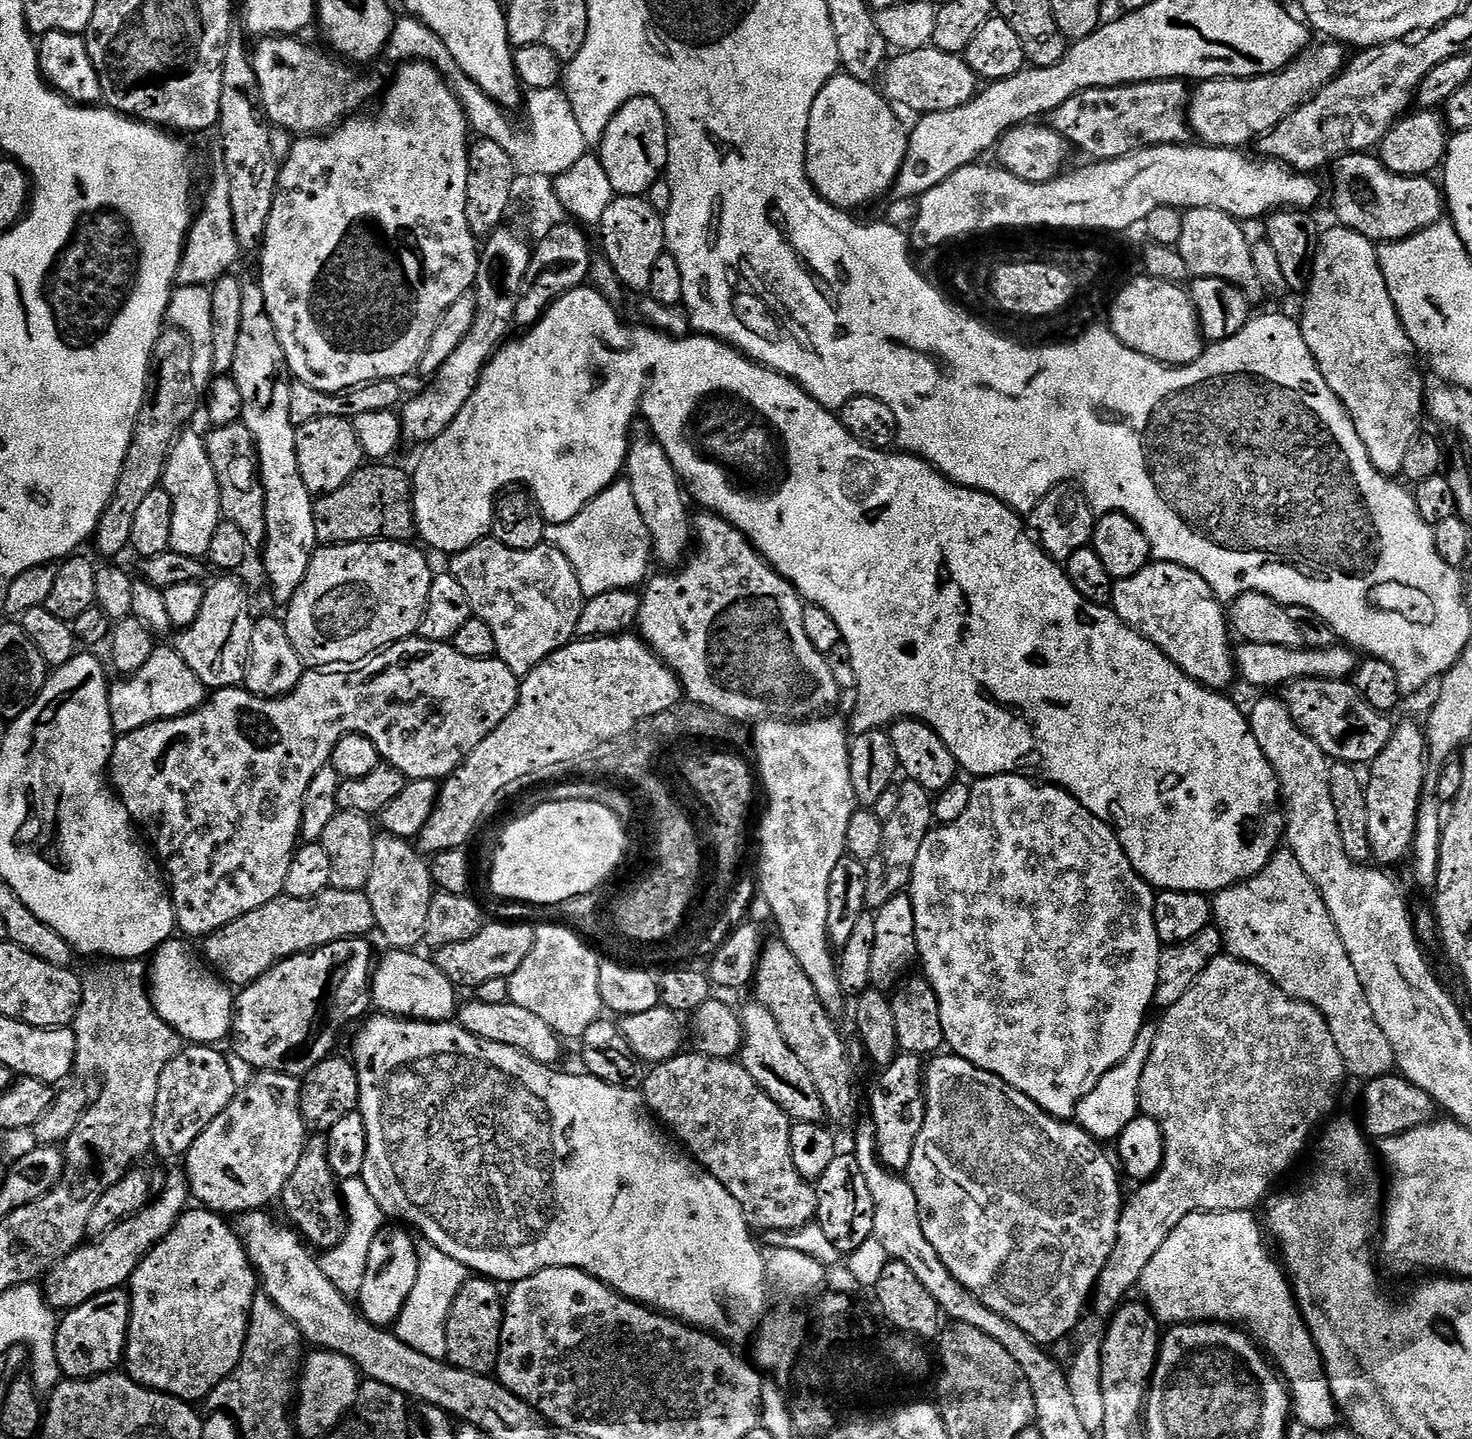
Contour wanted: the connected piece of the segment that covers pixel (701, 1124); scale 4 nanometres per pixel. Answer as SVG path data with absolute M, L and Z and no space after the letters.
M695 1050L681 1051L679 1056L663 1060L645 1075L642 1095L652 1115L690 1153L697 1164L718 1178L742 1206L749 1228L757 1233L792 1232L816 1219L816 1189L798 1174L794 1154L790 1154L793 1121L780 1109L778 1102L754 1082L739 1059L708 1057Z

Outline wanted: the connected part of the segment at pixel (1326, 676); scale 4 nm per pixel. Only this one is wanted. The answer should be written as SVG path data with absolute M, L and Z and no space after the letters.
M1244 642L1235 649L1234 655L1241 681L1244 679L1256 688L1264 688L1260 690L1276 690L1276 687L1287 686L1294 680L1348 680L1358 667L1358 656L1354 653L1351 647L1340 642L1331 648L1291 648Z

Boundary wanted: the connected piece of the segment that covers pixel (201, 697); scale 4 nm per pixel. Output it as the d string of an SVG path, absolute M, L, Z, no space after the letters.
M157 647L150 654L150 662L142 670L131 673L121 684L113 683L110 688L112 697L112 730L123 734L133 732L142 726L150 726L159 720L178 718L196 711L204 705L206 689L204 683L186 666L175 647Z

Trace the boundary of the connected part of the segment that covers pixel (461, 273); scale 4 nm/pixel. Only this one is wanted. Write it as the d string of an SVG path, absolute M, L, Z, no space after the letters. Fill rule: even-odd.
M408 62L403 65L404 68L392 80L392 85L388 88L388 93L384 96L384 105L380 108L376 120L372 116L364 116L368 114L357 114L342 124L336 125L330 132L323 133L319 136L301 136L295 142L296 145L288 152L288 157L283 157L280 166L280 177L278 178L278 186L276 187L276 197L274 198L274 210L270 210L270 222L264 231L264 243L259 249L260 256L260 277L258 283L264 294L266 308L270 314L270 318L274 322L274 328L278 334L278 338L282 342L282 350L286 350L286 362L288 369L292 372L293 377L299 383L310 386L314 390L322 390L323 392L347 392L354 388L359 388L365 384L369 384L372 380L400 380L404 378L407 372L415 373L420 366L420 360L426 354L426 350L430 346L430 342L434 338L434 330L440 325L440 319L446 314L446 310L450 310L450 306L454 306L454 302L458 302L458 298L469 295L473 291L476 275L480 269L481 249L476 248L478 237L472 232L472 227L468 221L468 157L470 155L470 125L468 123L468 114L464 111L464 106L460 102L460 97L456 95L453 85L446 79L445 73L441 72L434 64L427 62Z

